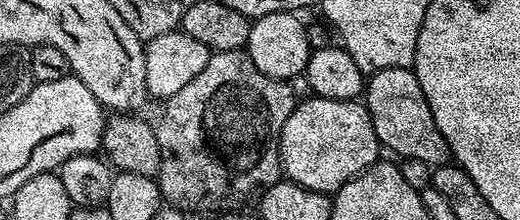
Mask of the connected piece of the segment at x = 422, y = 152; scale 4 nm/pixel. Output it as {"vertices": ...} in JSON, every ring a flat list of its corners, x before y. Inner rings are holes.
{"vertices":[[390,67,371,74,364,86,362,101,374,123,380,144,387,152,389,149,397,153,400,159,420,159,431,167,449,164,452,152,442,131,438,131,438,123,434,123,430,103,426,103,426,95,422,95,422,87,418,87,418,79,412,69]]}

